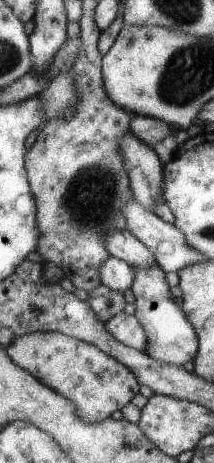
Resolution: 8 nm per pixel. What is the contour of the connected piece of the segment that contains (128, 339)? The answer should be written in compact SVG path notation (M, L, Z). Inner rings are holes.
M120 313L109 319L105 323L105 327L118 341L123 342L126 346L138 351L147 351L148 335L146 335L142 321L135 314Z

